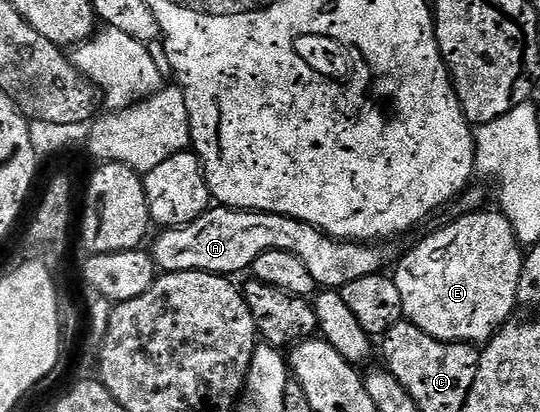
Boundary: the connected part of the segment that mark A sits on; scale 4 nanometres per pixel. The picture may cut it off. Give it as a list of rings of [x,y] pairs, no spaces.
[[[209,208],[194,223],[164,229],[161,237],[150,246],[157,270],[164,273],[202,271],[221,275],[237,275],[251,270],[258,255],[266,251],[290,251],[306,263],[317,286],[324,291],[339,291],[346,283],[374,275],[385,267],[384,253],[380,247],[368,243],[349,243],[329,237],[318,227],[277,213],[254,213],[246,209]]]

